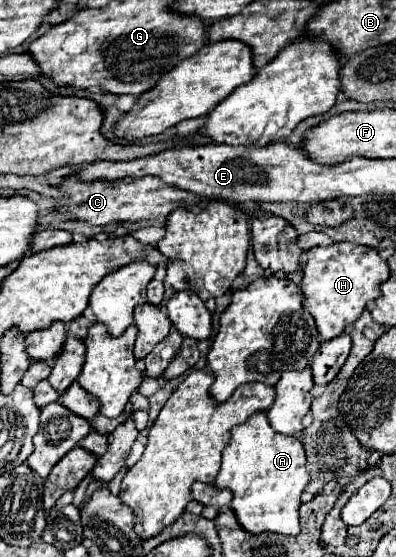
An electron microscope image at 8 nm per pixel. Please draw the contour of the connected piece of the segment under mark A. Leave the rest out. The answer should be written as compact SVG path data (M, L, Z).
M256 412L242 426L232 430L230 444L222 452L222 468L214 484L218 488L228 488L234 494L230 508L234 510L240 526L244 526L248 532L260 534L268 530L296 536L300 532L300 494L308 480L306 456L300 438L276 432L268 424L266 414Z

